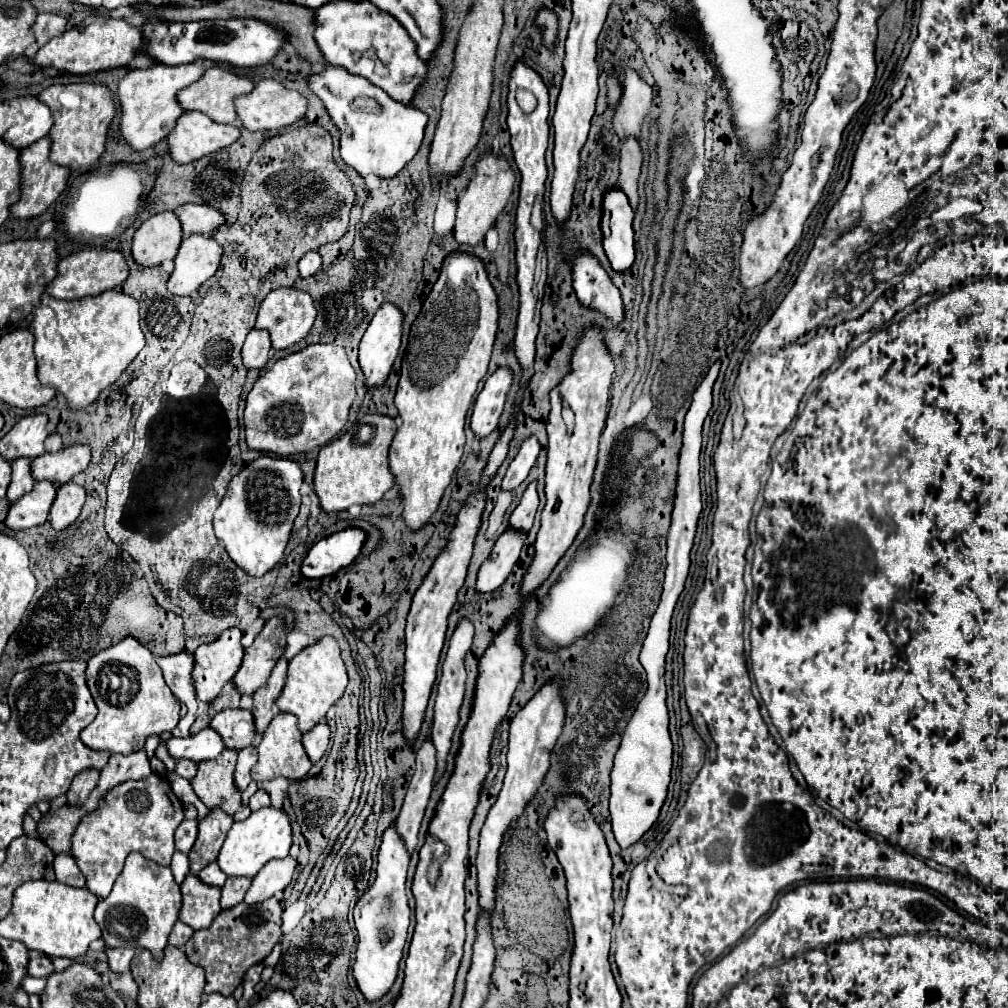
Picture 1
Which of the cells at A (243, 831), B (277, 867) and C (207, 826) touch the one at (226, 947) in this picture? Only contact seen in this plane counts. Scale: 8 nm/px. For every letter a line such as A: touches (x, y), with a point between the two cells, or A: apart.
A: apart
B: touches (258, 902)
C: apart

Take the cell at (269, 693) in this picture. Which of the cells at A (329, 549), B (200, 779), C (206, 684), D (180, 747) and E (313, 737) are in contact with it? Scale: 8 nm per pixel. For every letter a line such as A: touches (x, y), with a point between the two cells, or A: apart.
A: apart
B: apart
C: apart
D: apart
E: apart

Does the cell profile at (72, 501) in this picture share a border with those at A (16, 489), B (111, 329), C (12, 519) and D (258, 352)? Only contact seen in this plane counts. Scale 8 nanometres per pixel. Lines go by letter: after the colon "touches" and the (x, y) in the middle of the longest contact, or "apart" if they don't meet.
A: apart
B: apart
C: touches (51, 504)
D: apart

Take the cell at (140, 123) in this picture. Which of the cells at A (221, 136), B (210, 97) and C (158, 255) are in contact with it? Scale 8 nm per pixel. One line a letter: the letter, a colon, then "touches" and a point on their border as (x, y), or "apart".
A: touches (174, 125)
B: touches (183, 88)
C: apart

